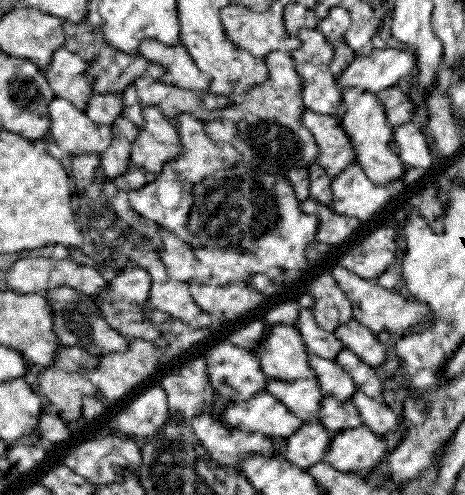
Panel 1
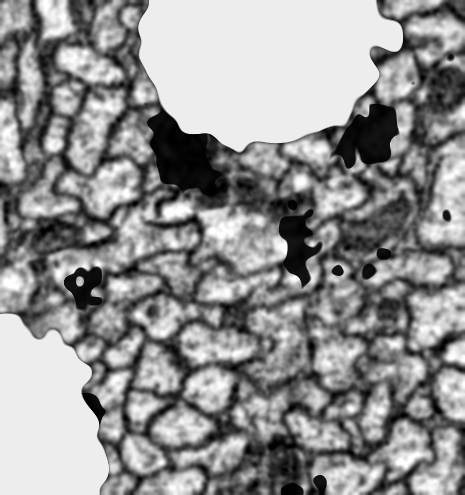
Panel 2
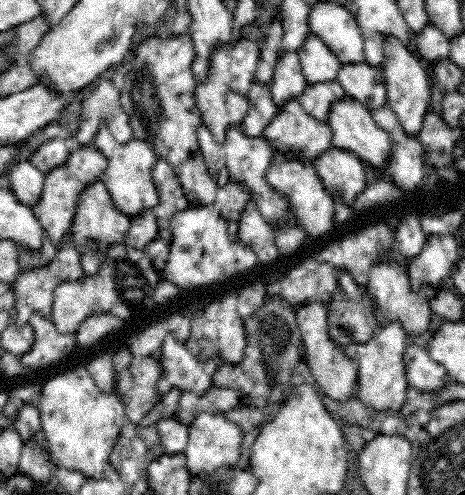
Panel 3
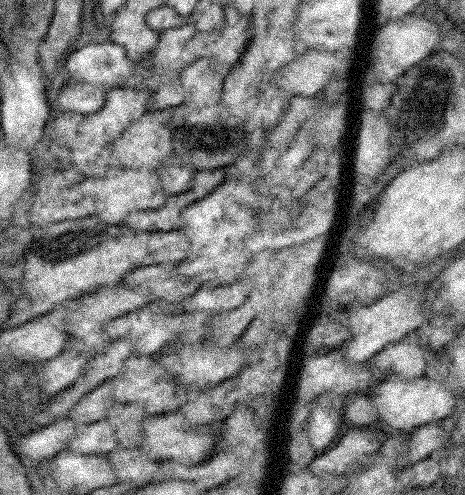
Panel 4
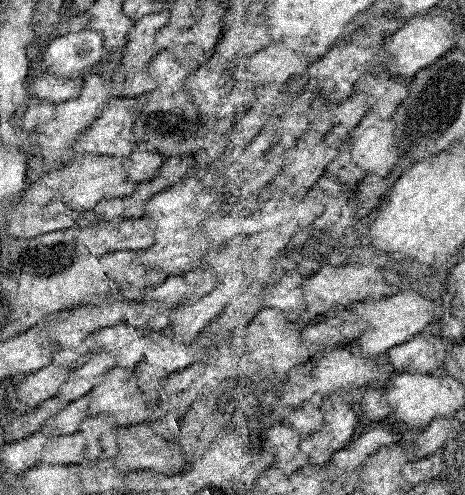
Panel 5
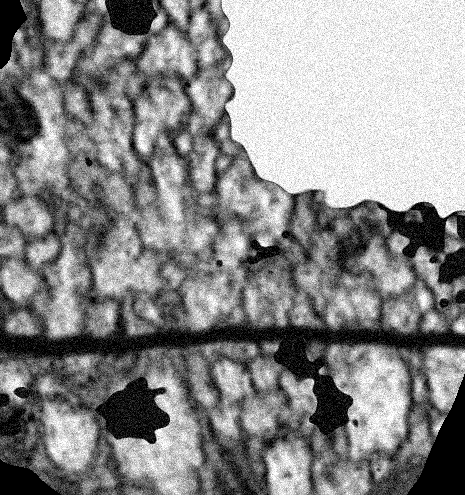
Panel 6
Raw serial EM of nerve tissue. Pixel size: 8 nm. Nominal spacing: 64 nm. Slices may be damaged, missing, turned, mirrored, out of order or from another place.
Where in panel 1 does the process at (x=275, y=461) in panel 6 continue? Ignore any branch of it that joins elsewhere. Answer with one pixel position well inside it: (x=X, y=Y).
(x=31, y=35)

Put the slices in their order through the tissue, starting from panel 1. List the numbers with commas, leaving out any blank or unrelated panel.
1, 2, 3, 4, 5, 6

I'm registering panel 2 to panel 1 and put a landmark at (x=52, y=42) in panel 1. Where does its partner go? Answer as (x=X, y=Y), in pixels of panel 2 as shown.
(x=420, y=37)

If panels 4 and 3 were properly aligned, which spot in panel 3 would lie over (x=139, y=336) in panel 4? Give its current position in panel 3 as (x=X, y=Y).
(x=249, y=139)

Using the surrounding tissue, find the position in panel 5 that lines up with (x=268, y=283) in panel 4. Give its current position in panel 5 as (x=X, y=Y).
(x=242, y=268)

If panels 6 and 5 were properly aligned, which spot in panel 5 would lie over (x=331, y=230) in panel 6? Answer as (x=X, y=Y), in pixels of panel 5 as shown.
(x=160, y=149)

